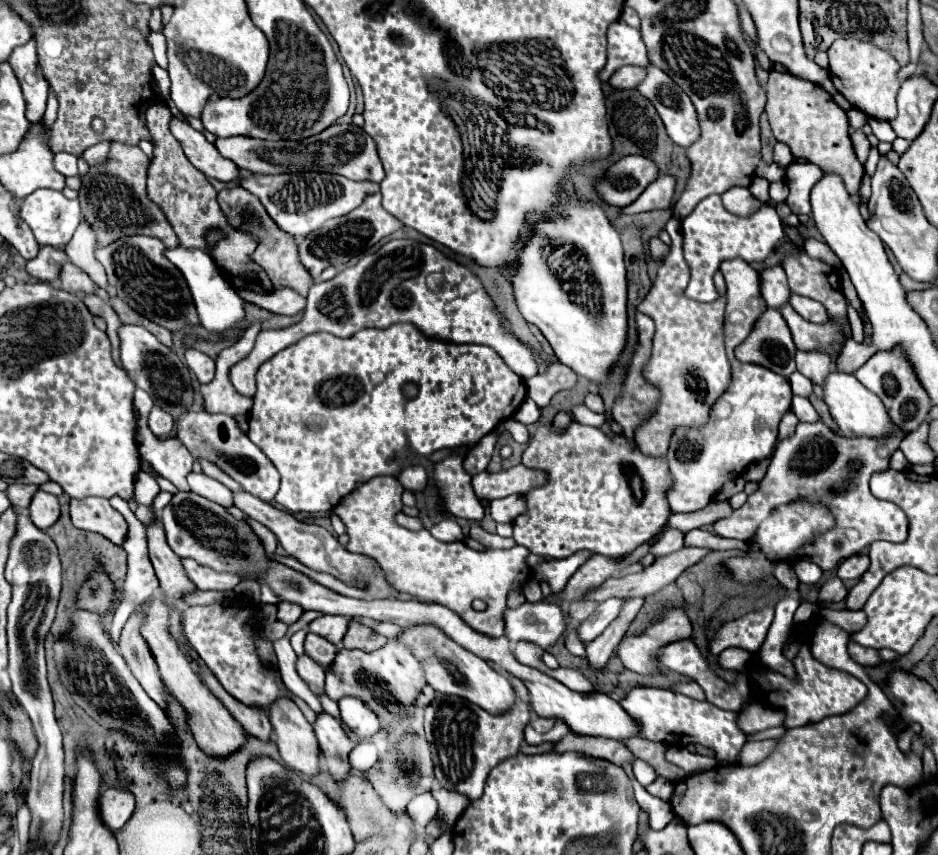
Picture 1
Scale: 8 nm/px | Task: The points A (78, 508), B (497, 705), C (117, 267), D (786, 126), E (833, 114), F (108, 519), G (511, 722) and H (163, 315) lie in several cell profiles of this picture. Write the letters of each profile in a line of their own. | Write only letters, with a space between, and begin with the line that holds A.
A F
B
C H
D E
G

